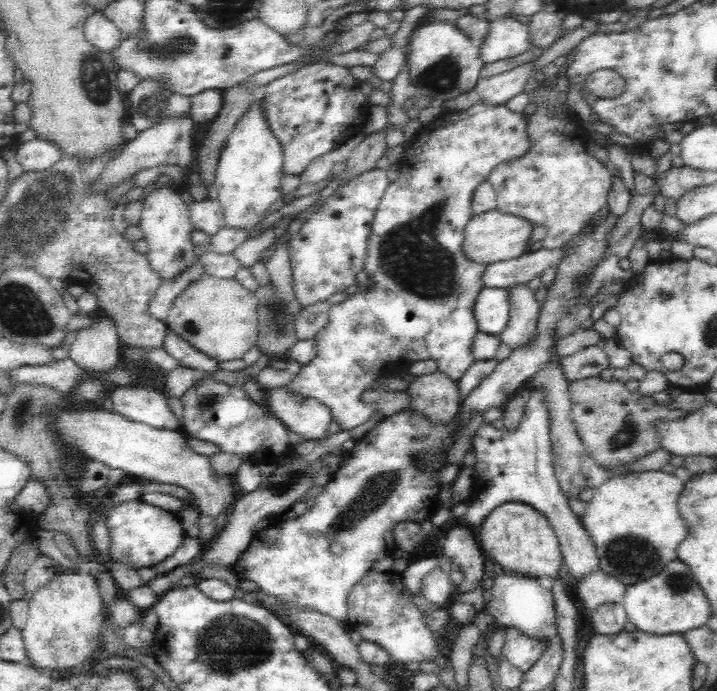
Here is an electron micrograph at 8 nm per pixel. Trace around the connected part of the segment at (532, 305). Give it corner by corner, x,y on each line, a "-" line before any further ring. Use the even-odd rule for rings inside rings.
526,284
508,289
508,297
510,297
510,320
499,337
512,351
528,348
528,344
532,344
537,338
540,305

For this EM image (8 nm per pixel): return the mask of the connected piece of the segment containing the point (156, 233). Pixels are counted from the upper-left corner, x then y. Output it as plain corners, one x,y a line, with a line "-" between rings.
164,184
164,186
157,186
156,190
152,190
141,202
141,219
138,225
149,244
149,253
146,257
150,260
154,271
160,273
162,280
172,278
186,270
186,267
197,258
192,252
193,228
189,219
188,205
182,200
181,191
181,188
173,184

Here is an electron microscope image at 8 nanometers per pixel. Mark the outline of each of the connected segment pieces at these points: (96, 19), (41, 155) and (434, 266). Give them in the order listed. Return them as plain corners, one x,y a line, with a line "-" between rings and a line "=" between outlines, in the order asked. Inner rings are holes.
91,11
84,26
85,39
100,52
110,55
122,43
123,32
101,11
=
34,138
14,149
25,171
44,170
62,158
62,147
50,139
=
478,101
468,110
450,114
446,118
440,118
432,121
418,132
418,137
408,143
405,143
406,152
404,158
398,163
400,174
396,182
392,182
386,188
382,198
380,198
379,205
376,207
373,218
370,236
367,242
363,271
369,276
369,282
364,284
362,288
358,288
352,295
348,295
342,302
333,304
329,312
329,318
326,326
320,330
316,336
316,356
303,364
300,372
295,376
292,382
288,382
288,387
292,391
296,391
302,396
311,399
316,399
320,404
328,407
331,412
331,422
336,422
340,426
340,430
352,430
356,426
366,422
373,413
371,403
366,403
362,400
362,394
372,388
372,384
386,376
391,376
396,372
404,371
413,362
418,360
435,360
439,365
439,370
447,374
452,380
457,381
466,372
466,369
475,361
474,353
472,353
472,342
478,335
478,321
474,317
474,304
480,291
485,287
482,276
488,268
488,263
480,263
474,261
464,253
464,232
468,222
475,215
472,210
472,200
474,192
478,186
489,181
490,172
494,168
498,168
498,164
522,158
528,154
532,141
530,141
529,121
531,120
528,114
520,112
513,112
506,104
497,104
498,106
491,106
490,104

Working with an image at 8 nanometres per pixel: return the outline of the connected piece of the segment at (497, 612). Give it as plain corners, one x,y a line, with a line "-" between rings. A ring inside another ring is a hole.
507,571
502,576
492,579
494,580
491,589
493,598
486,612
495,618
497,624
538,639
550,639
556,635
554,598
550,590
542,589
538,579

